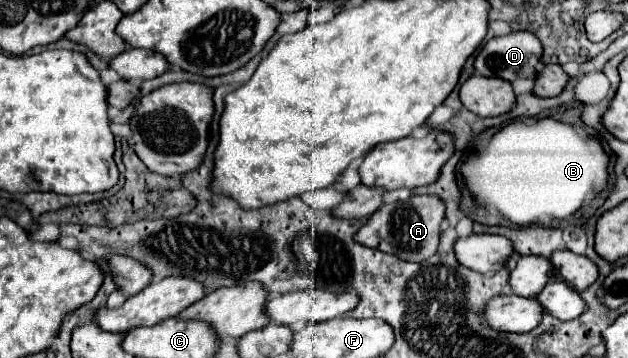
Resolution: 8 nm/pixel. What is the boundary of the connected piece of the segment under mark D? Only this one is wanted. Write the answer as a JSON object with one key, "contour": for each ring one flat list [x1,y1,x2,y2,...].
{"contour":[[515,31,489,39,475,57,475,69,483,77,501,77,515,81,519,77,535,79,535,65,541,61,541,43,529,31]]}

